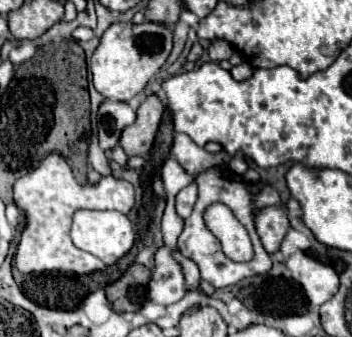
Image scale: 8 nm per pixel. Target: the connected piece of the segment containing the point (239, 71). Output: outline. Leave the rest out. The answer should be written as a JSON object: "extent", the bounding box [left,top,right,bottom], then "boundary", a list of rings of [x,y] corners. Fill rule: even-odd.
{"extent":[231,63,253,81],"boundary":[[[241,63],[241,65],[235,65],[233,69],[231,69],[231,77],[235,79],[235,81],[245,81],[245,79],[249,79],[253,75],[253,67],[249,65],[249,63]]]}

